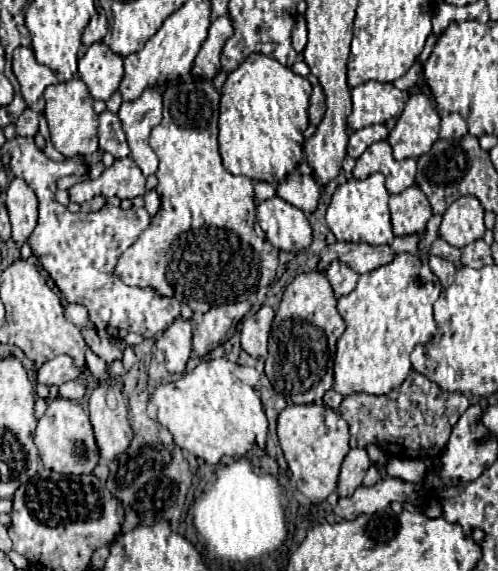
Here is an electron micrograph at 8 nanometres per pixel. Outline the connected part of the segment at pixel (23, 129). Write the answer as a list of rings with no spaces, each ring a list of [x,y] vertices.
[[[26,108],[16,122],[16,134],[18,136],[34,136],[36,132],[38,132],[38,114],[34,110]]]

